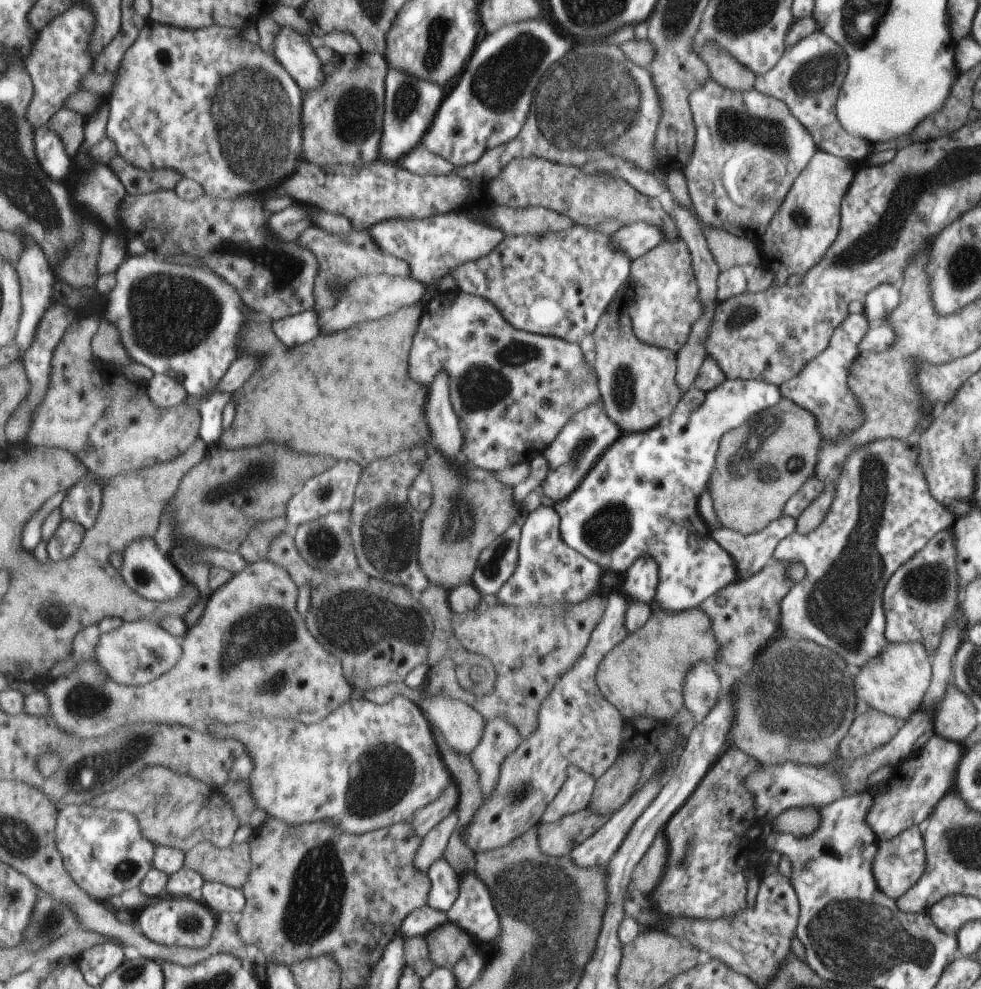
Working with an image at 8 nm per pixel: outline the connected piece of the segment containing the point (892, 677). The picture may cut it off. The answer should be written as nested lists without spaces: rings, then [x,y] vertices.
[[[922,642],[888,643],[876,658],[856,669],[854,686],[858,700],[864,700],[870,709],[878,709],[907,721],[918,710],[928,686],[933,682],[932,654]]]

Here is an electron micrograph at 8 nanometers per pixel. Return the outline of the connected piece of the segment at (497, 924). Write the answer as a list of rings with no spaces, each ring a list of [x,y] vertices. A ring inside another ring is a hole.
[[[478,876],[460,877],[460,894],[446,911],[448,921],[461,926],[478,942],[496,942],[501,936],[501,917],[494,908],[490,889]]]

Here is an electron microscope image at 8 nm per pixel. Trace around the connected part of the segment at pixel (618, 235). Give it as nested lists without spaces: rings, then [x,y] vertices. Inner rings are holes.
[[[646,222],[624,225],[610,235],[610,240],[612,240],[614,250],[628,254],[631,263],[636,258],[644,256],[652,248],[665,242],[662,230],[658,226],[650,226]]]

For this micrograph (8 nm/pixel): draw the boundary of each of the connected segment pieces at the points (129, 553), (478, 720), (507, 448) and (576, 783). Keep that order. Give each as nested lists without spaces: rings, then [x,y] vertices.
[[[154,538],[136,540],[136,542],[126,550],[121,572],[125,576],[126,582],[128,582],[138,594],[142,594],[142,596],[148,598],[148,600],[158,600],[159,602],[178,600],[178,598],[184,594],[184,590],[186,590],[189,582],[184,578],[184,574],[179,570],[171,555],[162,553],[162,550],[160,550]]]
[[[428,696],[422,698],[420,707],[430,724],[440,730],[452,750],[469,756],[478,746],[486,720],[472,706],[444,696]]]
[[[462,289],[451,290],[450,292],[437,291],[432,300],[422,309],[420,326],[417,328],[416,338],[413,340],[413,348],[410,348],[410,350],[414,350],[412,352],[414,360],[410,360],[410,372],[414,372],[414,380],[418,380],[418,382],[422,382],[422,378],[424,378],[424,384],[430,384],[430,380],[440,372],[448,374],[448,386],[450,386],[448,388],[448,398],[456,416],[458,416],[458,420],[461,422],[462,434],[464,434],[464,442],[462,442],[461,447],[464,450],[461,450],[461,454],[470,465],[485,470],[489,481],[495,482],[492,478],[493,473],[523,462],[530,463],[533,458],[541,454],[550,443],[557,439],[562,428],[566,427],[570,418],[578,410],[582,410],[590,404],[596,404],[596,402],[603,403],[598,390],[598,377],[595,375],[595,369],[590,368],[590,364],[586,361],[579,344],[562,340],[562,337],[544,336],[514,328],[493,302],[486,300],[485,297],[465,293]]]
[[[569,766],[568,779],[557,798],[552,800],[552,804],[544,811],[541,822],[556,822],[586,810],[592,802],[594,790],[596,790],[596,781],[593,776],[586,774],[578,766]]]

